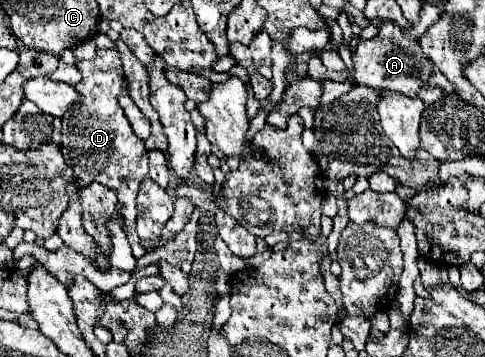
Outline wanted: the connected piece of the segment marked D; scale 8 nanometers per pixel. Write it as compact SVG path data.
M101 50L99 60L93 62L79 62L77 68L83 74L81 82L75 84L75 90L83 96L85 110L73 108L63 116L63 140L61 140L61 152L67 158L67 166L75 172L75 176L81 180L81 184L99 182L113 190L117 190L119 198L119 212L125 218L125 232L127 240L133 248L133 256L141 258L147 254L147 250L141 246L141 240L135 232L135 196L139 190L139 182L147 176L147 150L141 138L135 138L135 132L131 130L131 124L127 122L127 116L123 114L123 108L119 106L117 98L127 94L125 90L125 74L123 68L119 68L119 52L115 50Z

